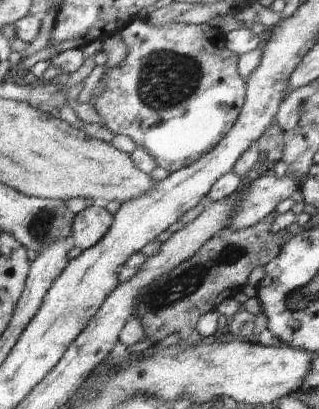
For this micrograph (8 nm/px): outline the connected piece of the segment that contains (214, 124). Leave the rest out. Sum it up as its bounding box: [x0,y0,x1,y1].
[95,17,248,173]

